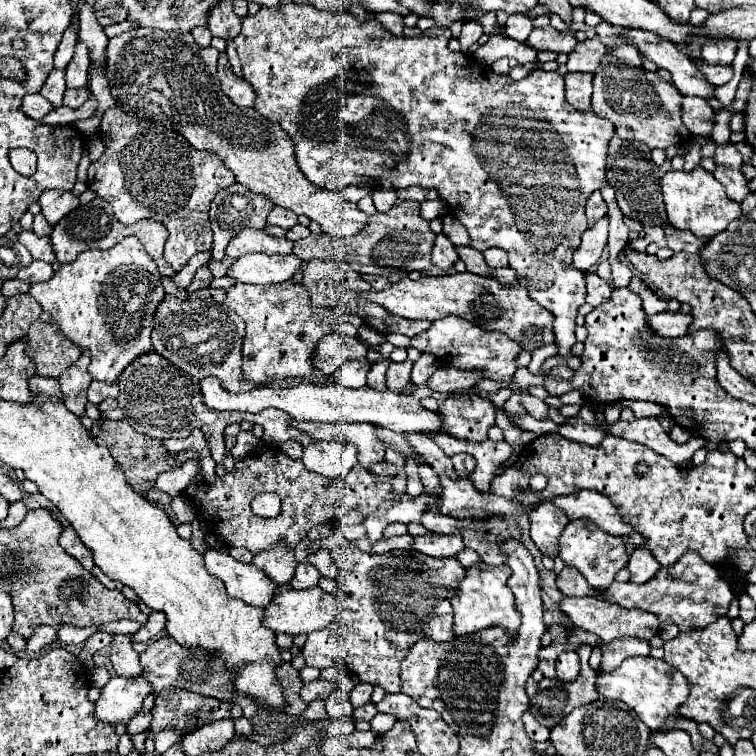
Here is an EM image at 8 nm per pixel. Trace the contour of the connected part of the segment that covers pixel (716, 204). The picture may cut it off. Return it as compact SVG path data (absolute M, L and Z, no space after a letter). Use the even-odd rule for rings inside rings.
M697 166L693 172L685 174L683 170L671 170L661 180L663 188L663 200L665 200L665 212L667 220L677 230L689 230L699 238L711 238L719 232L723 232L731 220L741 218L741 204L727 198L721 182L713 178L713 174L705 172L701 166Z

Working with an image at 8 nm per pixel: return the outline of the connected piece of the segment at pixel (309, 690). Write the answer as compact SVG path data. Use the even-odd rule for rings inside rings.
M317 678L317 680L313 680L313 682L309 682L309 684L303 686L301 698L303 698L305 702L317 700L317 698L327 698L335 688L337 688L335 682L325 682L325 680Z

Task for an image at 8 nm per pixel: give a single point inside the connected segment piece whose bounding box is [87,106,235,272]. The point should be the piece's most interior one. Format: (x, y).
(148, 170)

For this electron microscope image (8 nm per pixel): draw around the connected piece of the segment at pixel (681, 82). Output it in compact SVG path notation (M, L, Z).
M627 28L621 32L623 40L631 46L635 46L639 50L641 56L645 56L647 60L655 62L659 68L671 72L675 88L681 94L687 96L699 96L699 98L711 98L715 92L715 86L711 86L703 74L699 72L699 68L695 66L695 62L691 62L683 50L675 44L671 44L669 40L659 40L657 34L653 32L645 32L645 30L633 30Z

